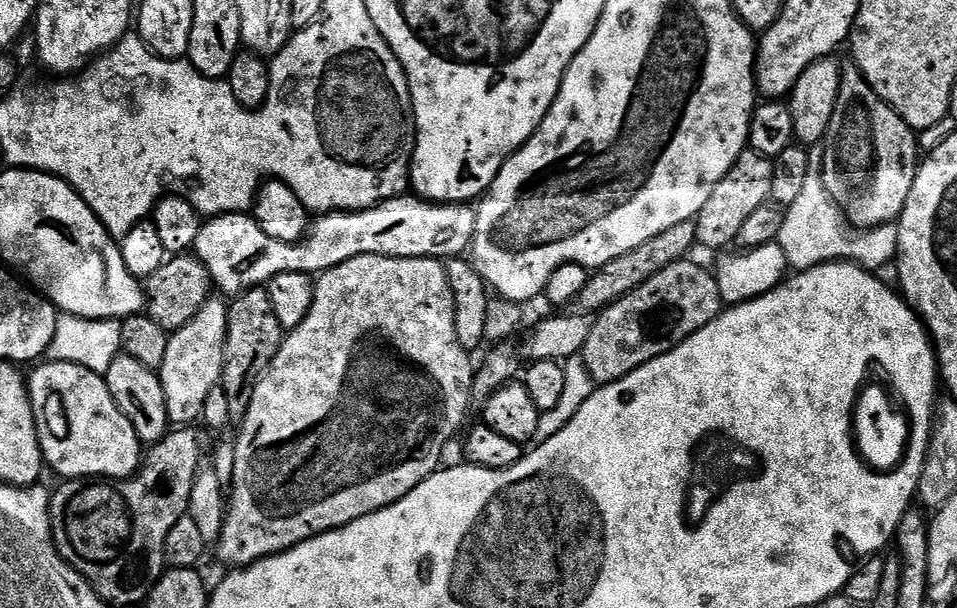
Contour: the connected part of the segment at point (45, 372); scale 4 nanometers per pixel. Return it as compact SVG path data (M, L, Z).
M75 362L60 363L64 364L41 363L39 366L36 366L41 366L41 368L33 367L31 369L31 371L33 370L32 376L30 372L26 380L28 385L28 398L32 403L32 413L34 414L34 422L36 423L38 442L40 443L40 453L44 455L45 465L49 469L53 468L60 475L60 478L127 478L131 476L142 463L142 445L134 430L134 426L130 426L130 418L126 418L126 414L122 414L122 410L118 410L118 406L108 389L107 379L101 373L86 370L82 366L78 366Z

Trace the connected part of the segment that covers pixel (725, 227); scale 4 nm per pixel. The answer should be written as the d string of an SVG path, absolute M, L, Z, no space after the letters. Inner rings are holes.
M746 150L734 162L734 166L714 186L714 194L706 198L706 206L696 216L696 243L702 249L716 248L728 250L738 241L738 230L746 223L746 218L758 210L758 206L769 203L771 194L771 179L774 178L773 161L769 157Z

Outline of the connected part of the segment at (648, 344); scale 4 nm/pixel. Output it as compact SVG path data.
M685 258L666 266L666 270L658 270L654 278L609 304L593 319L590 338L586 338L582 355L596 386L626 378L646 362L674 350L720 315L722 301L715 275L690 261Z

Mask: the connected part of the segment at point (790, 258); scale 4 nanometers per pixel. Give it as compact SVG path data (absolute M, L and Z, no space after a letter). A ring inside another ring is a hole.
M811 145L807 149L807 154L804 186L796 200L786 208L782 230L777 236L777 241L782 246L783 253L786 254L789 267L795 271L804 271L825 263L853 262L868 271L878 272L886 264L891 265L895 261L897 252L896 225L884 224L880 228L852 233L847 220L844 219L843 209L828 194L822 182L823 145Z

